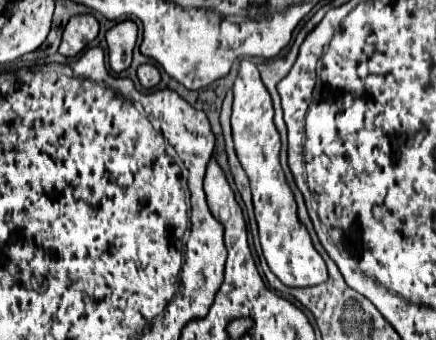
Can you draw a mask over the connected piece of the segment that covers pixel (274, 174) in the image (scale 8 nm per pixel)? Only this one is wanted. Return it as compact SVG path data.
M242 60L234 82L234 108L232 108L232 138L236 156L250 178L254 212L260 232L260 244L270 270L286 286L316 286L328 280L328 270L322 256L312 246L306 226L298 218L294 194L286 182L280 166L280 136L272 122L274 110L268 90L264 88L258 68L250 60Z

